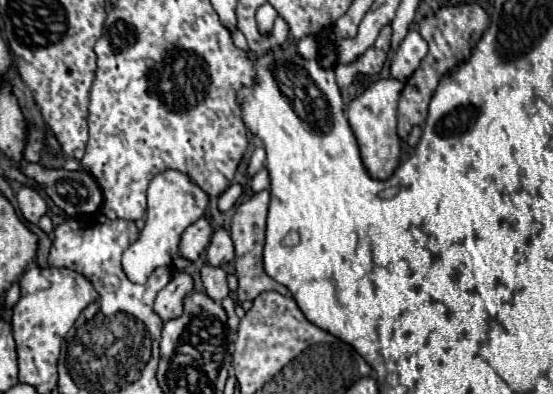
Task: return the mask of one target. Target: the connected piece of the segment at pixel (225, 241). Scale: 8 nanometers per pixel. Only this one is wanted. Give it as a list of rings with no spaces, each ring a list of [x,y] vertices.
[[[217,229],[211,235],[209,247],[205,249],[207,255],[207,263],[213,267],[225,267],[235,259],[235,249],[233,249],[233,241],[229,231],[225,229]]]

